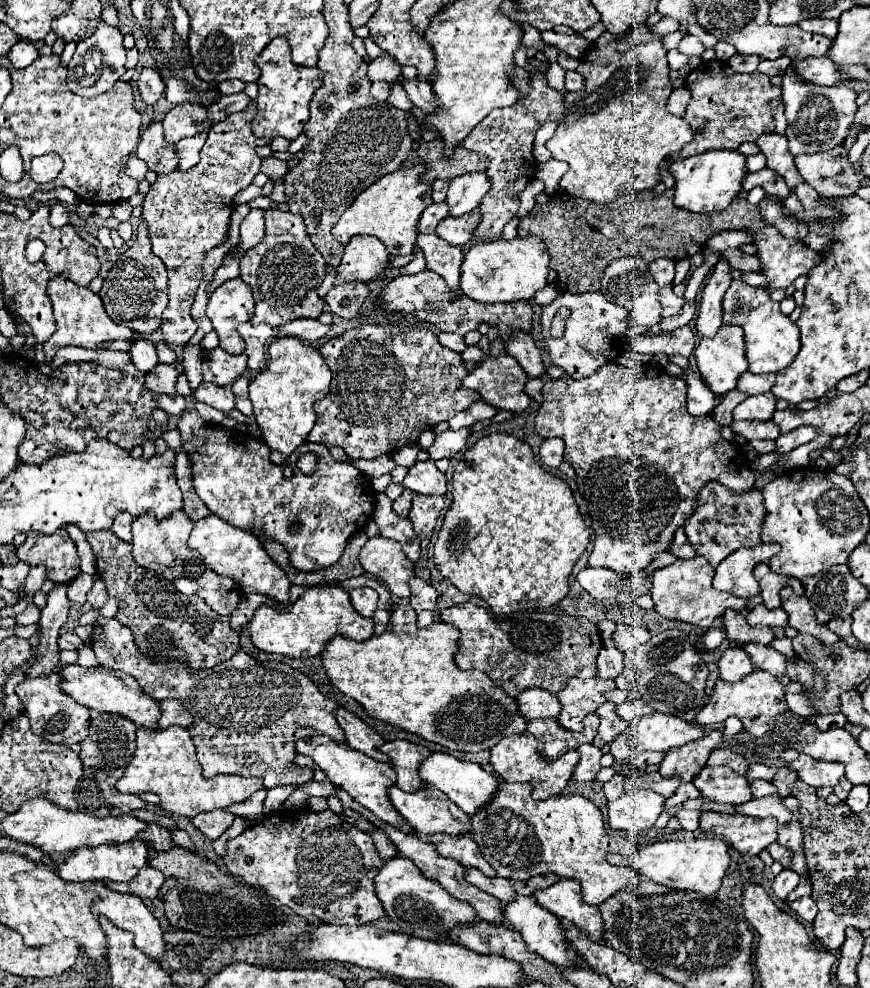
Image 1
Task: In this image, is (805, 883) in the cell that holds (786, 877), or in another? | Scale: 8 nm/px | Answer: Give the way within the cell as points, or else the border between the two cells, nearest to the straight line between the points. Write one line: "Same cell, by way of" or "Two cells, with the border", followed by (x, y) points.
Two cells, with the border (787, 901), (788, 896), (797, 888), (797, 885), (800, 881), (800, 877)

